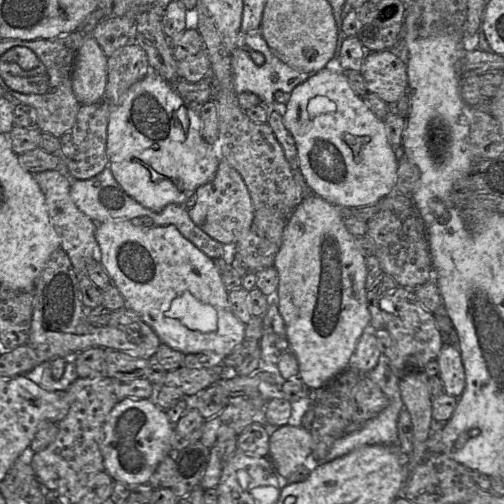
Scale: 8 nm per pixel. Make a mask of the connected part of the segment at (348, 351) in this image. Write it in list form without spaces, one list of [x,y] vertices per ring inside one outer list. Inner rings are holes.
[[[311,194],[306,195],[303,198],[301,203],[297,206],[289,218],[283,231],[281,245],[275,256],[274,267],[276,268],[279,276],[277,292],[275,293],[275,301],[286,326],[289,350],[294,353],[298,360],[299,377],[303,381],[306,388],[310,391],[319,391],[349,367],[350,359],[355,351],[359,338],[366,330],[369,329],[370,312],[367,306],[367,267],[365,257],[356,245],[356,238],[347,230],[343,218],[340,215],[339,207],[333,205],[316,194]]]

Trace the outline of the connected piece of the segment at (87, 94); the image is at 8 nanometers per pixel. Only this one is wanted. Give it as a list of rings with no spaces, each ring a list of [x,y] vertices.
[[[91,35],[85,36],[72,71],[72,88],[81,105],[103,100],[107,84],[108,57]]]

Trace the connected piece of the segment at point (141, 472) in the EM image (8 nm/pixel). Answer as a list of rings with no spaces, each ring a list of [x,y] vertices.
[[[124,398],[109,413],[102,431],[100,451],[105,471],[114,481],[147,484],[159,463],[172,453],[174,425],[154,399]]]

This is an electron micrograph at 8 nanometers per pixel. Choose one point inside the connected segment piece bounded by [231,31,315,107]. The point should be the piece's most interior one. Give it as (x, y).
(273, 75)

